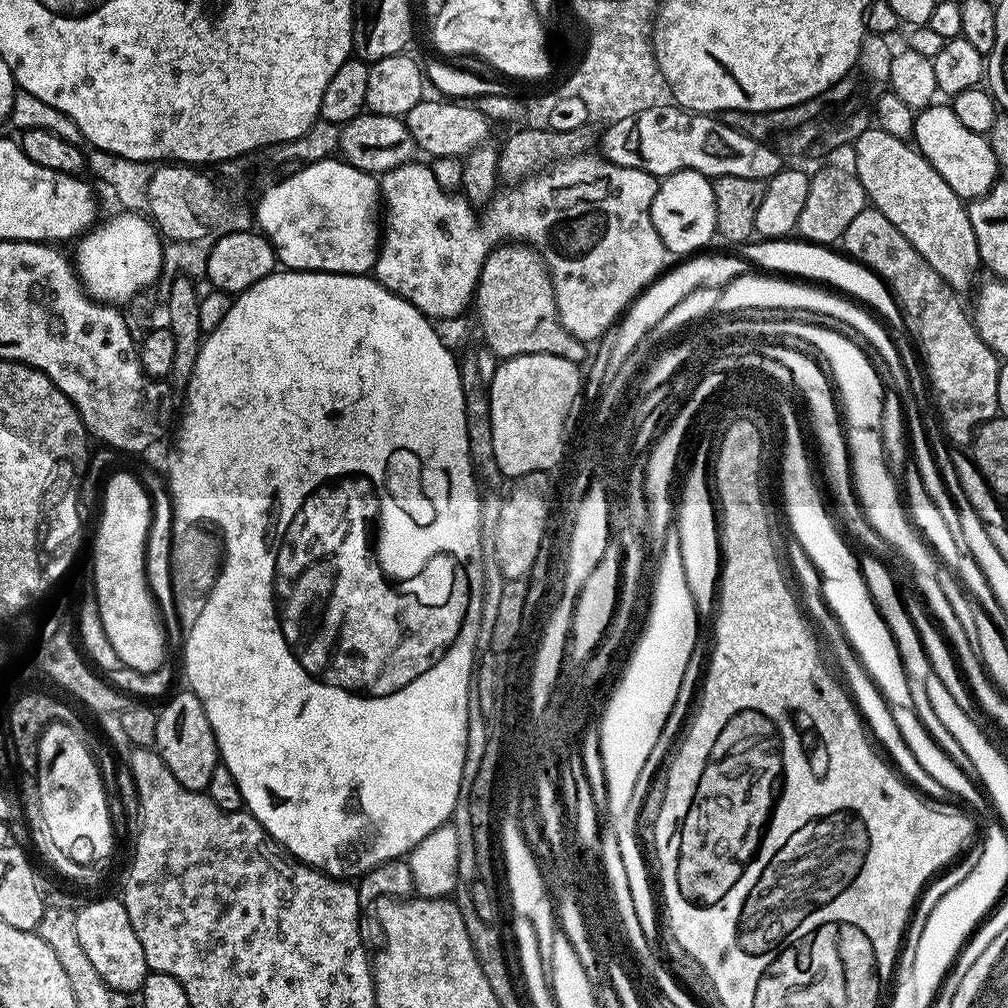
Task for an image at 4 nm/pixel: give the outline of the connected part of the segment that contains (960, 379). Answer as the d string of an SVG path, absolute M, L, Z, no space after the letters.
M865 206L862 214L857 214L850 226L846 226L842 248L856 263L876 273L891 292L900 310L903 327L908 327L907 335L914 341L926 369L931 395L936 395L939 423L953 445L967 445L972 433L1000 411L998 374L1001 357L978 334L969 309L964 309L963 302L956 297L959 296L957 289L951 288L942 274L910 246L906 234L902 234L882 210Z

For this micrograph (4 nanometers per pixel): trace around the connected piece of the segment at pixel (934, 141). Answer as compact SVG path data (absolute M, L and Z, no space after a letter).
M932 102L915 113L916 121L912 127L915 147L928 159L930 166L942 174L950 190L954 190L954 194L958 194L961 200L977 200L998 183L1002 172L1000 163L994 158L994 150L990 150L985 133L966 130L951 106L938 103Z

